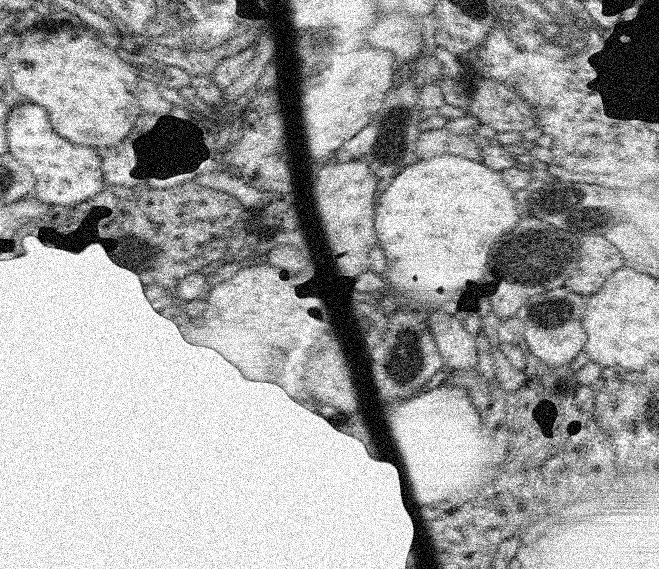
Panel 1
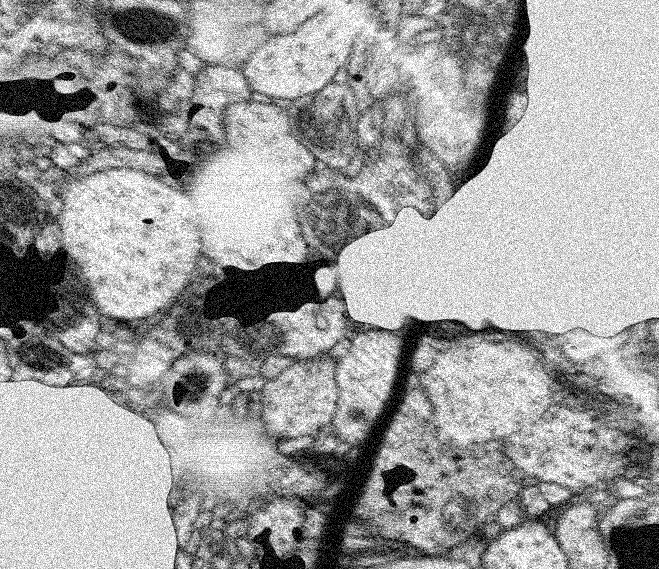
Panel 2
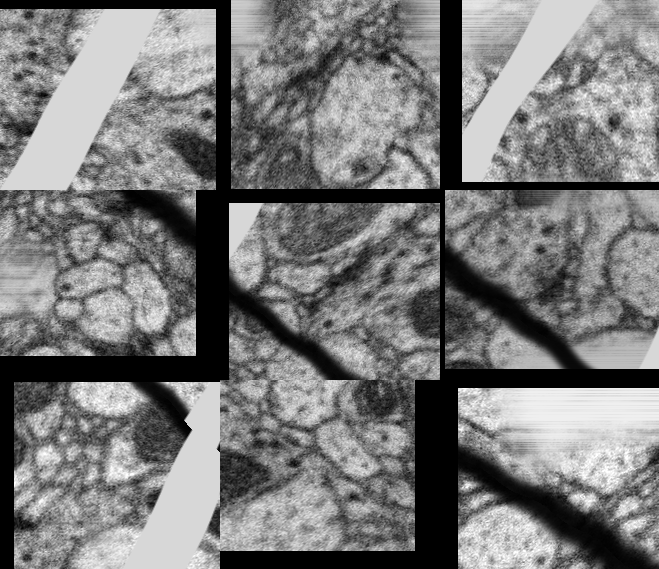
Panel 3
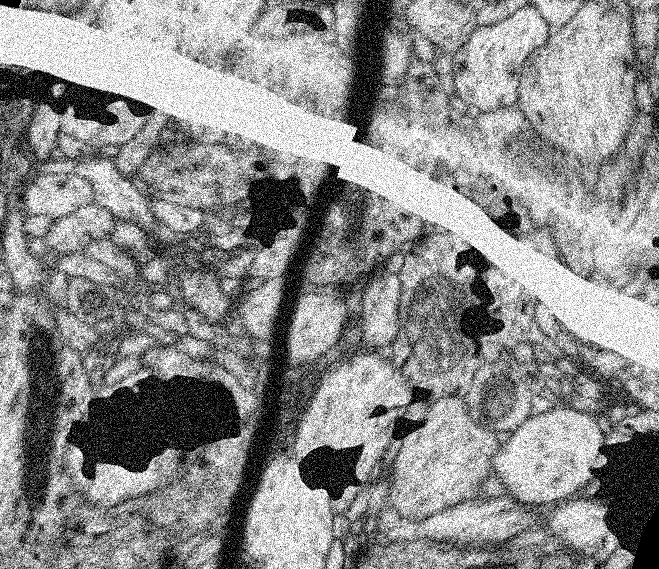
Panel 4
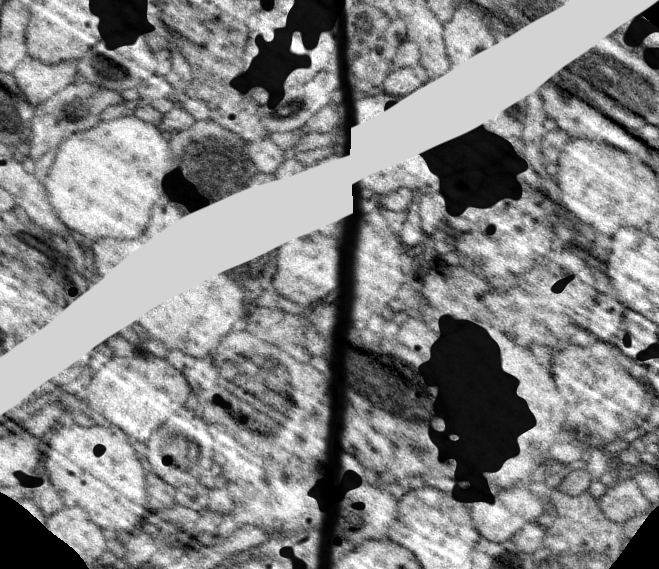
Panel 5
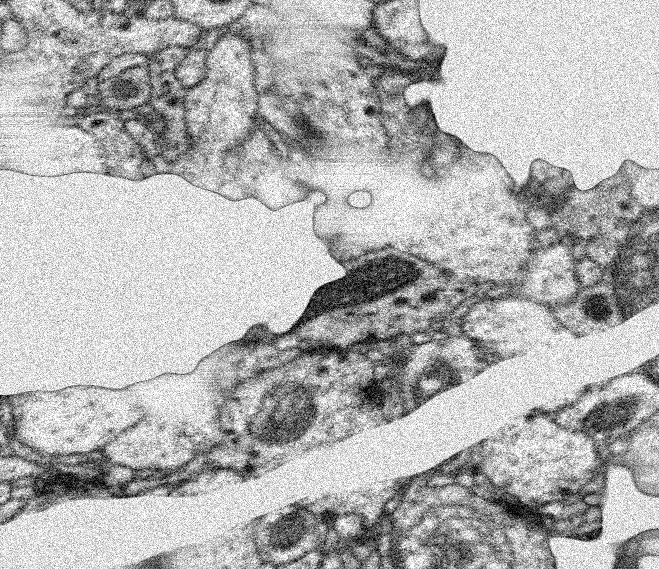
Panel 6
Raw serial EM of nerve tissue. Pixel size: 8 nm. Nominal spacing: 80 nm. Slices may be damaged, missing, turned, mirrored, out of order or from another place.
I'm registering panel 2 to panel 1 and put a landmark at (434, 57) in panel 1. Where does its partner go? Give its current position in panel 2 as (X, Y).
(186, 98)

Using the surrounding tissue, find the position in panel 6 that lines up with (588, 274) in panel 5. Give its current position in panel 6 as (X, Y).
(403, 71)

